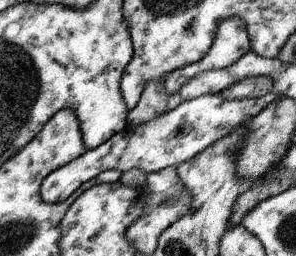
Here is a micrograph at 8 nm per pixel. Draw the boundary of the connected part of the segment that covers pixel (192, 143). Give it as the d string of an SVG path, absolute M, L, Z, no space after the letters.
M273 92L257 99L226 99L219 93L208 93L195 99L183 100L174 109L153 119L148 124L140 124L113 135L108 142L94 149L87 149L80 157L65 166L59 167L45 177L41 186L41 195L50 204L58 204L70 196L78 194L82 185L108 170L130 171L134 167L146 175L164 170L168 166L177 166L196 157L206 147L212 146L218 139L232 135L248 119L261 114L270 103L277 100Z

